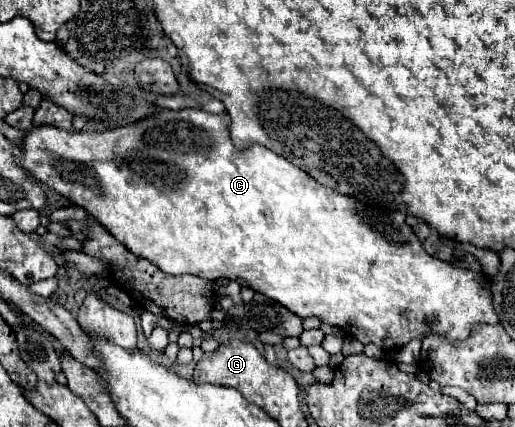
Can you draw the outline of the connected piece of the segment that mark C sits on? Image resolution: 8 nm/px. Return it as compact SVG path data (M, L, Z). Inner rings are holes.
M184 108L184 110L160 110L152 116L146 116L138 122L106 128L102 132L66 132L56 126L36 126L26 130L22 142L22 162L20 166L32 174L36 180L46 184L48 188L56 190L76 206L84 208L88 214L92 214L118 242L122 242L128 250L138 254L140 258L150 260L160 270L168 274L194 274L206 280L216 278L230 278L240 282L240 286L248 286L256 292L262 292L264 296L280 302L282 306L290 308L300 318L318 316L322 322L328 322L332 326L340 326L348 336L356 336L362 344L374 342L382 350L400 348L408 344L412 338L426 336L430 332L434 334L448 334L454 328L454 340L464 340L468 336L468 330L472 328L472 322L498 322L498 316L492 306L492 294L490 286L486 282L484 274L476 274L466 268L452 266L448 262L436 260L422 248L422 242L414 234L414 230L406 224L404 212L386 212L378 208L370 208L350 196L344 196L332 188L326 188L318 184L310 174L290 164L286 158L278 156L276 152L268 150L262 144L252 144L246 150L238 150L230 142L228 134L228 118L226 114L210 114L200 108Z

